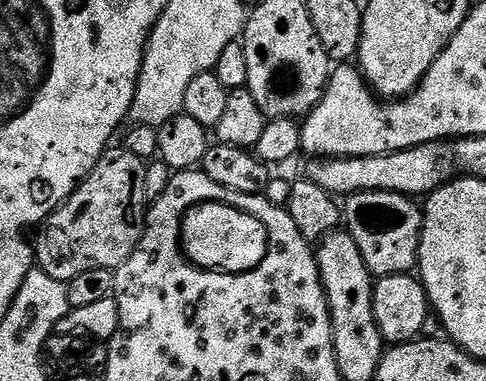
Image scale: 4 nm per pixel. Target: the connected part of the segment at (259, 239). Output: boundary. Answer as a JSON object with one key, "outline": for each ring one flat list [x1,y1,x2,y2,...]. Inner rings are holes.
{"outline":[[198,204,184,215,180,242,185,256,197,268,217,272,250,272,268,253,268,231,258,218,229,204]]}

